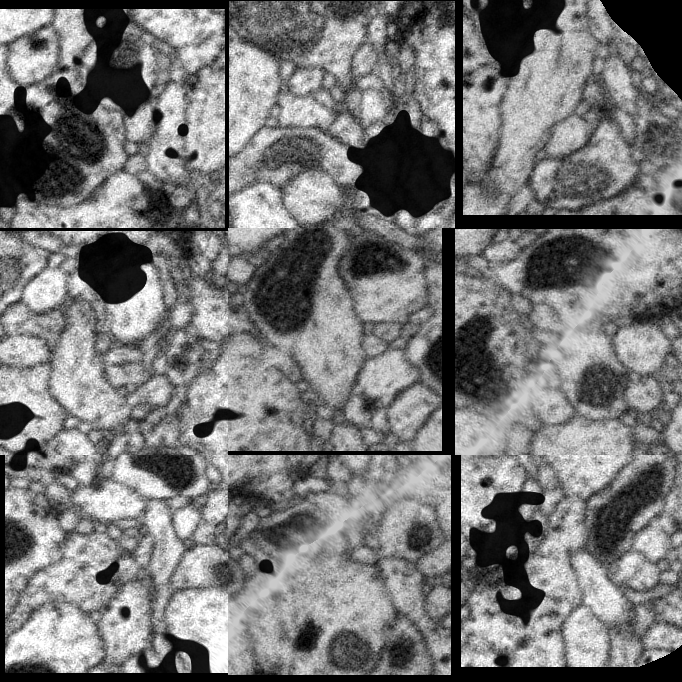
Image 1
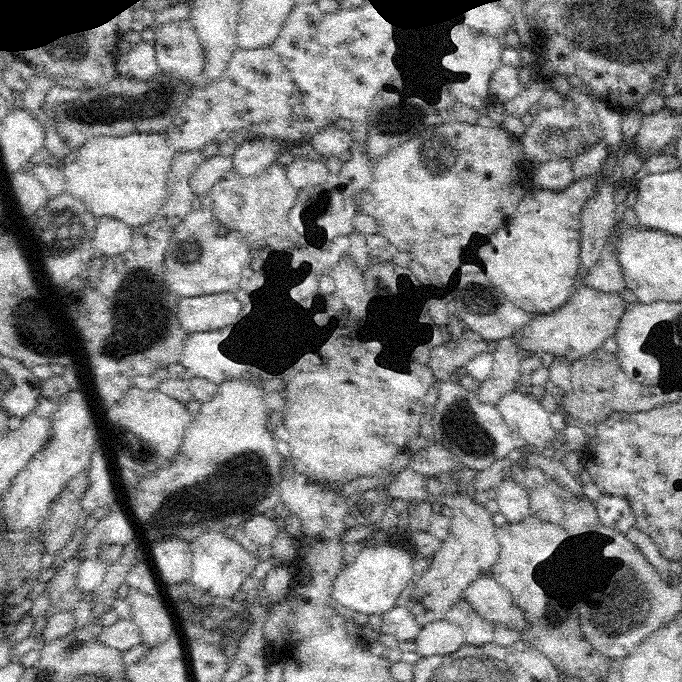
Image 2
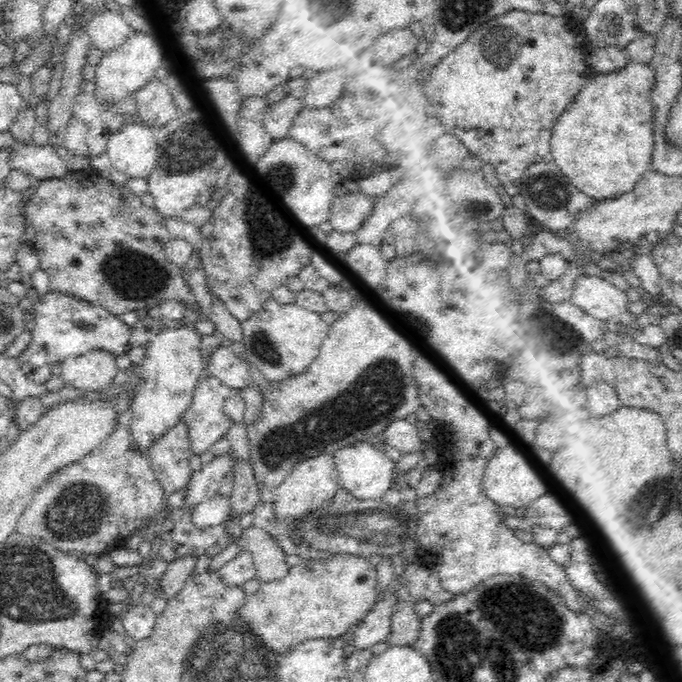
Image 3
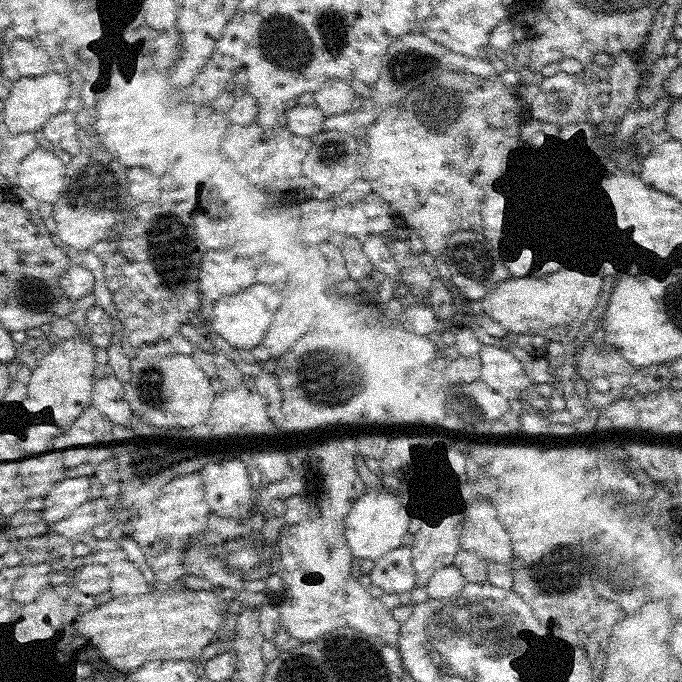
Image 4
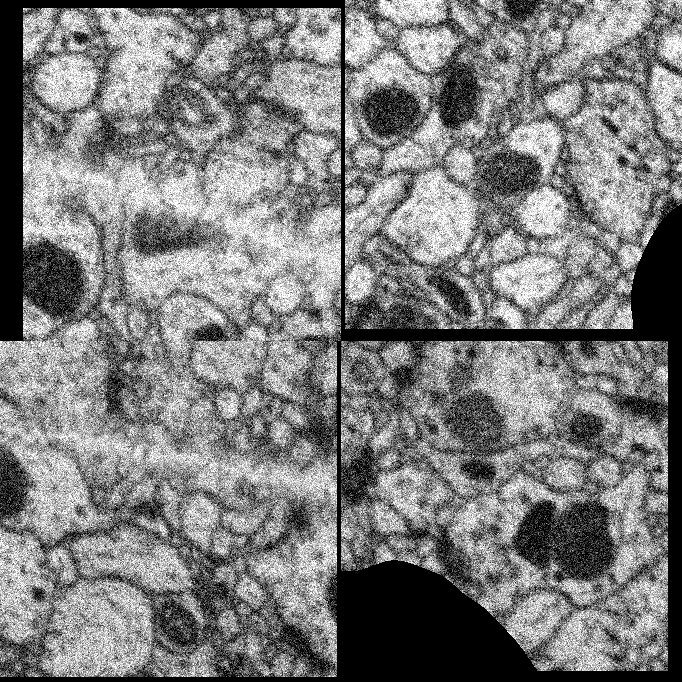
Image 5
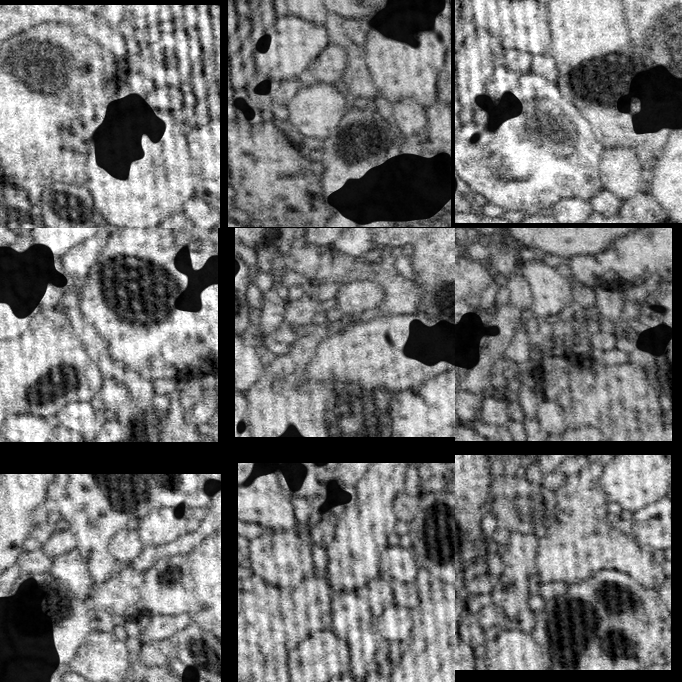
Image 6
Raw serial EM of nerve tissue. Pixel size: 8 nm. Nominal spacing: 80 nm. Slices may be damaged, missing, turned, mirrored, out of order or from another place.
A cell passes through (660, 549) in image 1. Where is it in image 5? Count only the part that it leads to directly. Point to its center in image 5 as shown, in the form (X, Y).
(358, 284)

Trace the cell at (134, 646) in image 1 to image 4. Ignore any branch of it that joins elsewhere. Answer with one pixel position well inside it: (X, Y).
(558, 307)

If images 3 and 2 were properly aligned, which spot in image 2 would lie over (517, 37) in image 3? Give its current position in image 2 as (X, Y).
(452, 147)

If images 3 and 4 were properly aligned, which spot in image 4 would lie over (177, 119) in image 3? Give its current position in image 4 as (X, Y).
(86, 154)

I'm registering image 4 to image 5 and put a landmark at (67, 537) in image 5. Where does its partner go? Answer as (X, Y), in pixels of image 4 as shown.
(604, 292)

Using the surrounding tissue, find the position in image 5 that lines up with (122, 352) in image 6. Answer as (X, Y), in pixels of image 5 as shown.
(96, 228)

